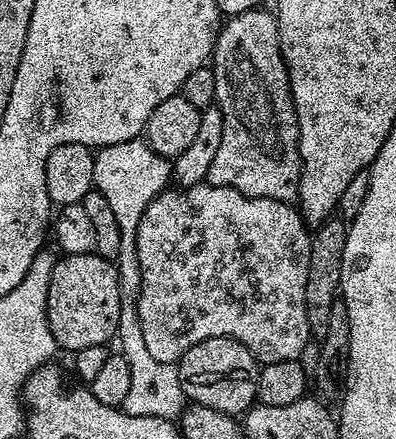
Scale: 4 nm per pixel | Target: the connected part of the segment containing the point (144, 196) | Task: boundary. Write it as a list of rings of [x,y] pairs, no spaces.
[[[141,138],[98,148],[93,157],[93,187],[96,192],[107,198],[107,202],[111,202],[111,211],[115,213],[115,218],[119,218],[121,252],[117,255],[115,263],[121,279],[121,313],[116,339],[121,340],[120,355],[125,356],[127,366],[131,366],[131,390],[127,390],[123,411],[128,416],[154,416],[176,421],[187,407],[187,397],[181,388],[179,374],[173,364],[159,362],[159,358],[154,358],[147,351],[147,346],[143,346],[143,326],[139,326],[137,313],[137,299],[141,293],[137,227],[147,206],[151,206],[153,199],[166,191],[170,183],[168,180],[171,180],[170,161],[155,154],[149,143]]]

